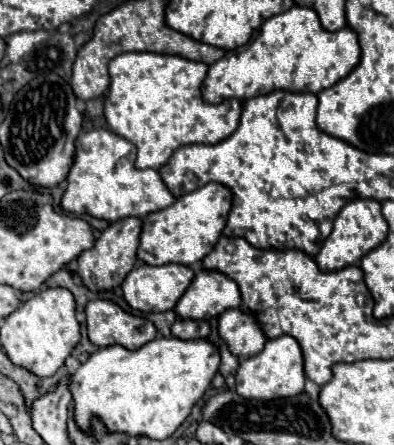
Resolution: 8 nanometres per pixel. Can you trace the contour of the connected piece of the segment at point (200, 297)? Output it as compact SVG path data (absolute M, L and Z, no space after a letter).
M200 271L174 307L180 319L212 319L242 305L238 285L222 273Z

